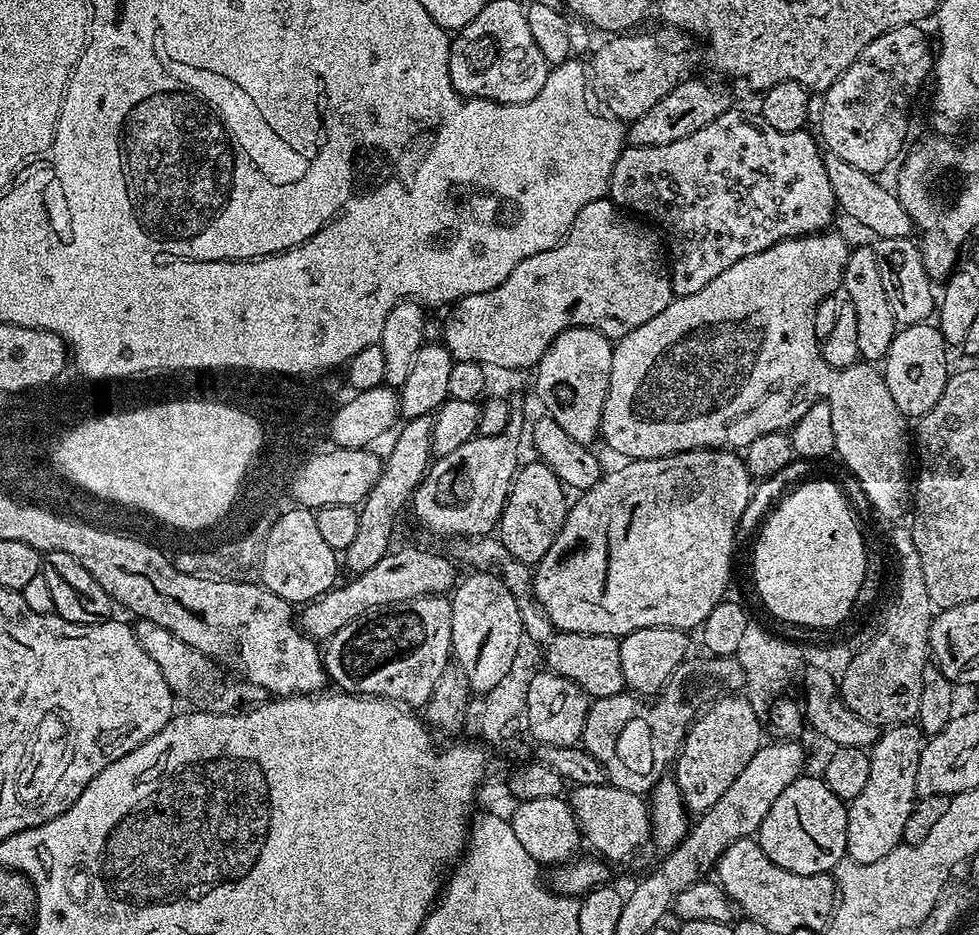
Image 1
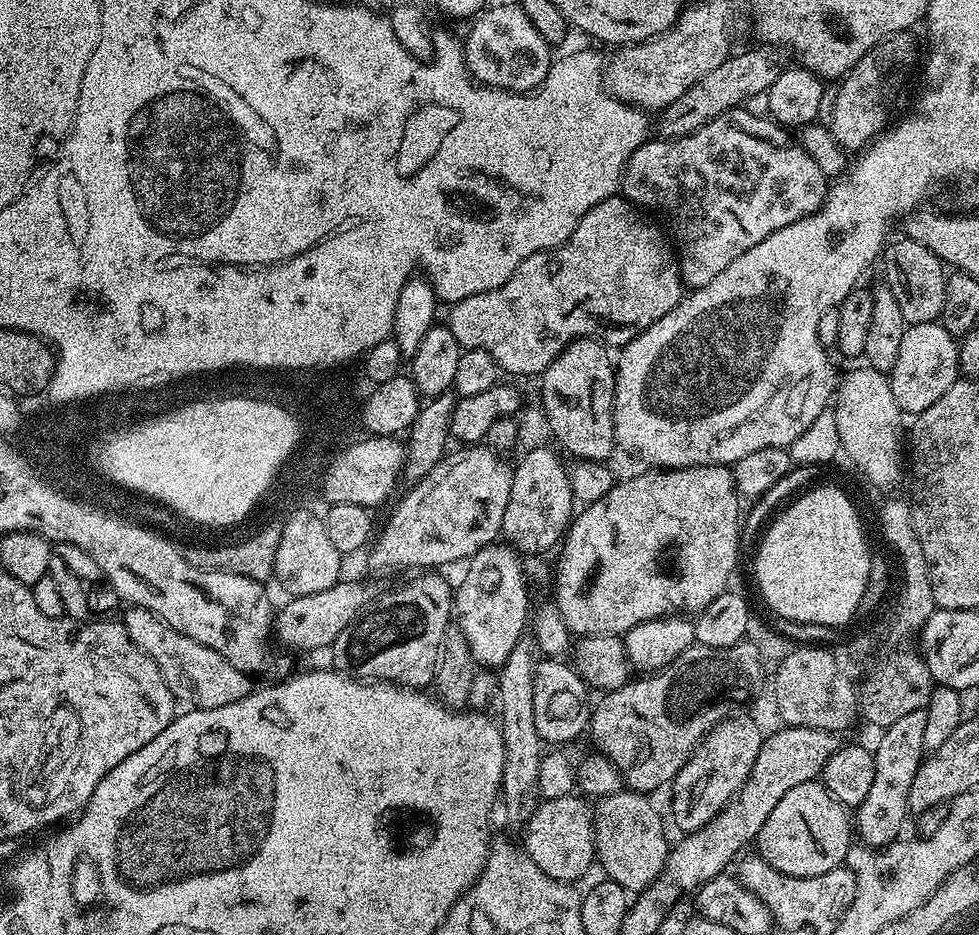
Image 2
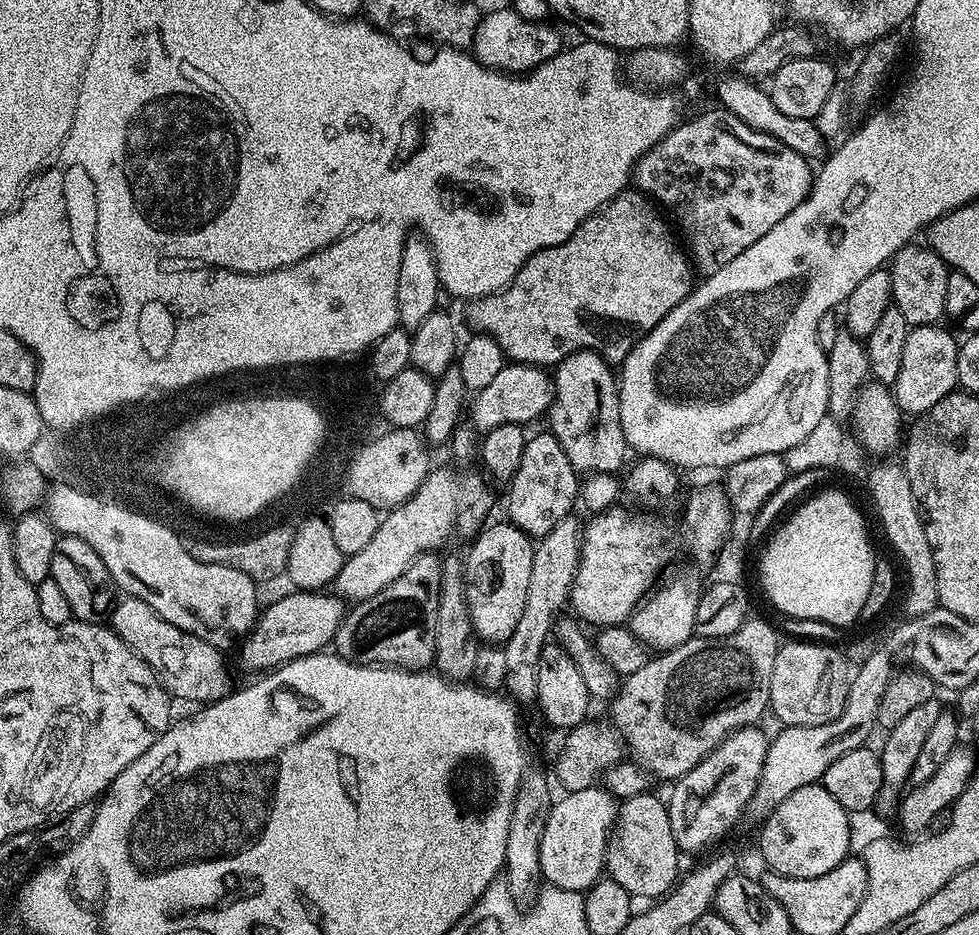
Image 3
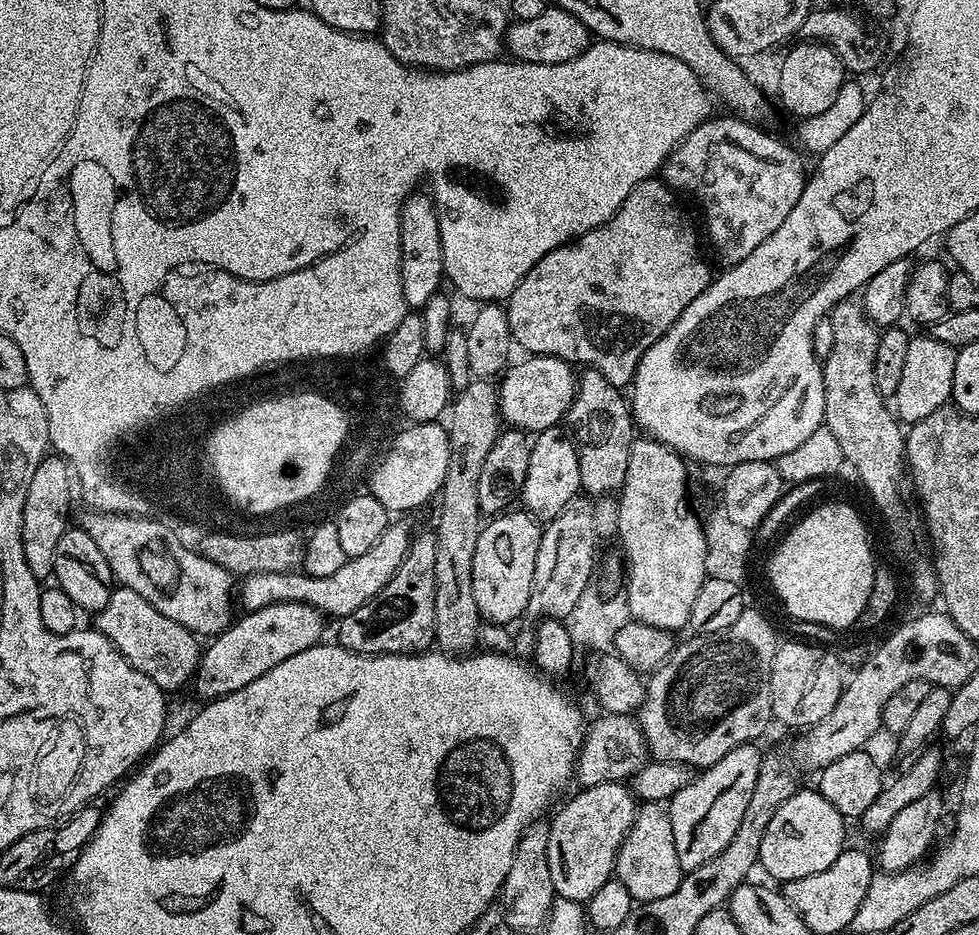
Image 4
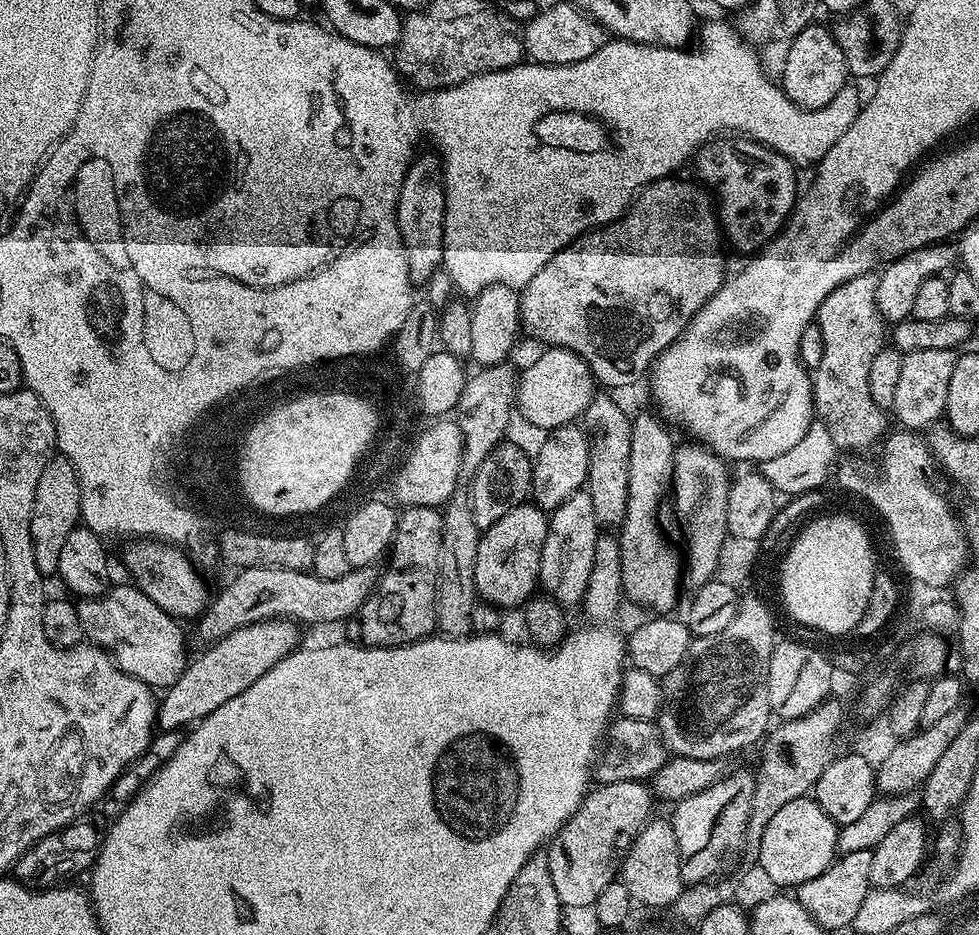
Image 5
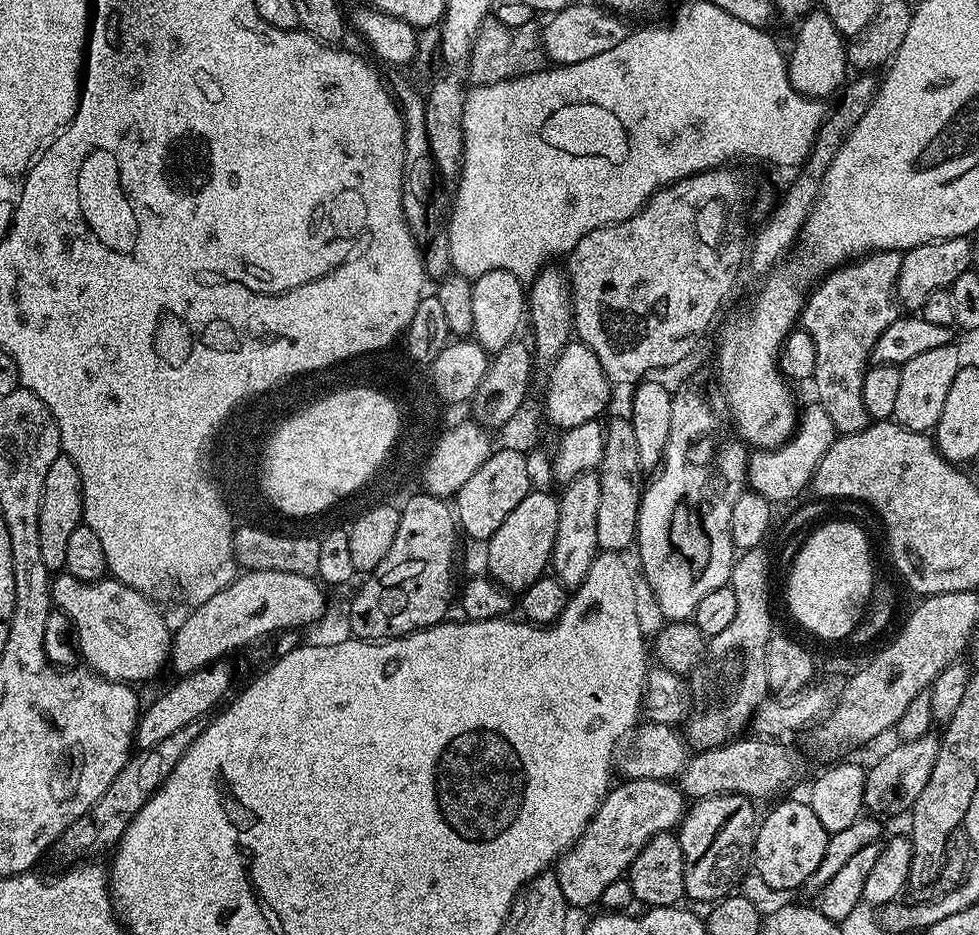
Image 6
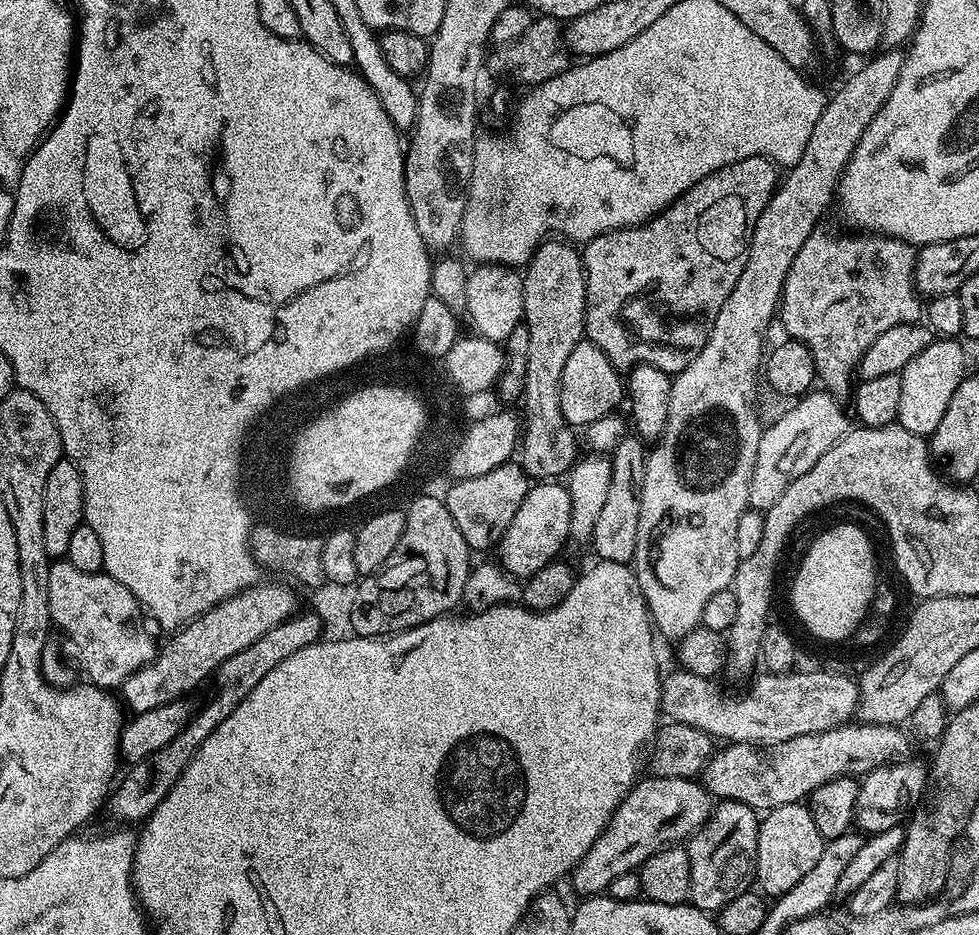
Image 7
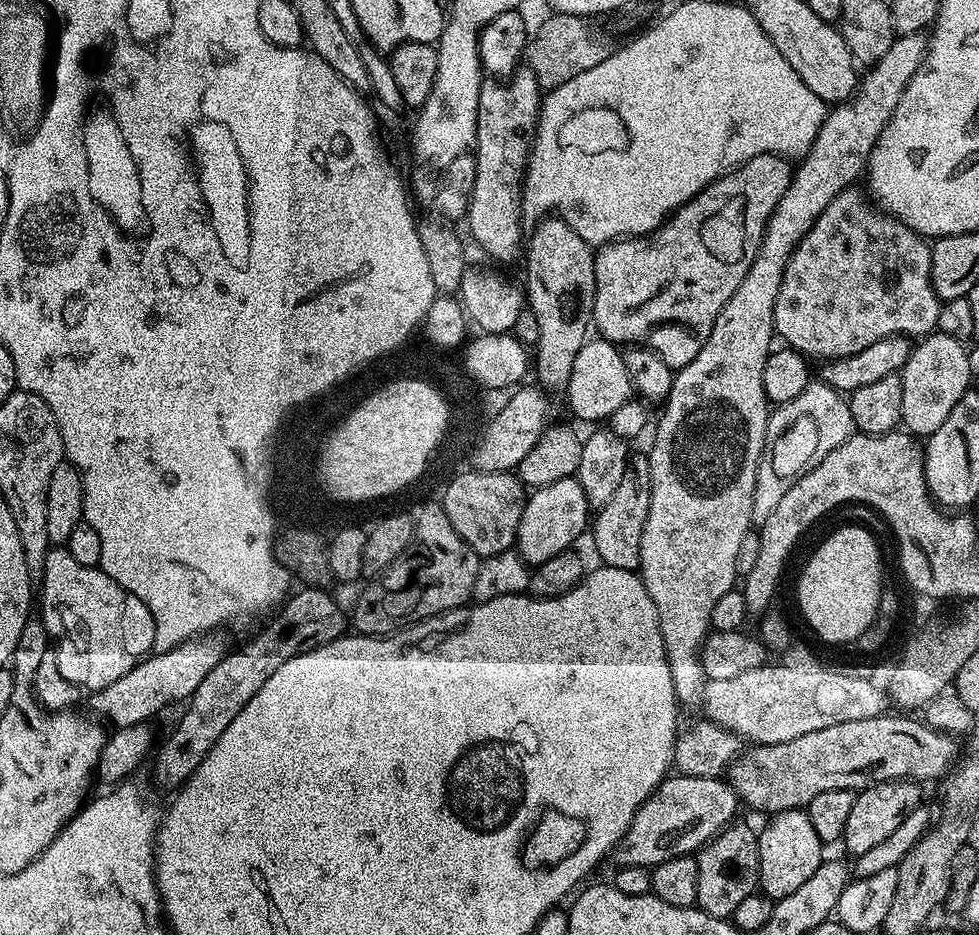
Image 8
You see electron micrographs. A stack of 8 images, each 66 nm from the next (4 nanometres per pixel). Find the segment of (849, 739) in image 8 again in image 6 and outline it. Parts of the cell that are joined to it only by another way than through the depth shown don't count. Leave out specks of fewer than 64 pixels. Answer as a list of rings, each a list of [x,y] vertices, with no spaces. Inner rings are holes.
[[[737,738],[717,748],[697,751],[678,777],[678,787],[685,797],[698,801],[722,794],[738,794],[761,802],[784,794],[779,792],[786,791],[800,772],[800,760],[795,750],[772,738],[744,739]]]

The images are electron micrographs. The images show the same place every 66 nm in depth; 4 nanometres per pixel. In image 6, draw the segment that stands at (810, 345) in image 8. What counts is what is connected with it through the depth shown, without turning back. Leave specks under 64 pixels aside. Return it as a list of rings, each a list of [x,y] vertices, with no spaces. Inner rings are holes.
[[[871,251],[859,260],[833,268],[804,301],[799,323],[814,338],[814,354],[818,357],[811,383],[816,384],[819,407],[830,414],[837,433],[860,432],[870,423],[866,406],[862,406],[862,382],[870,367],[874,342],[898,315],[896,279],[901,259],[900,252]]]

